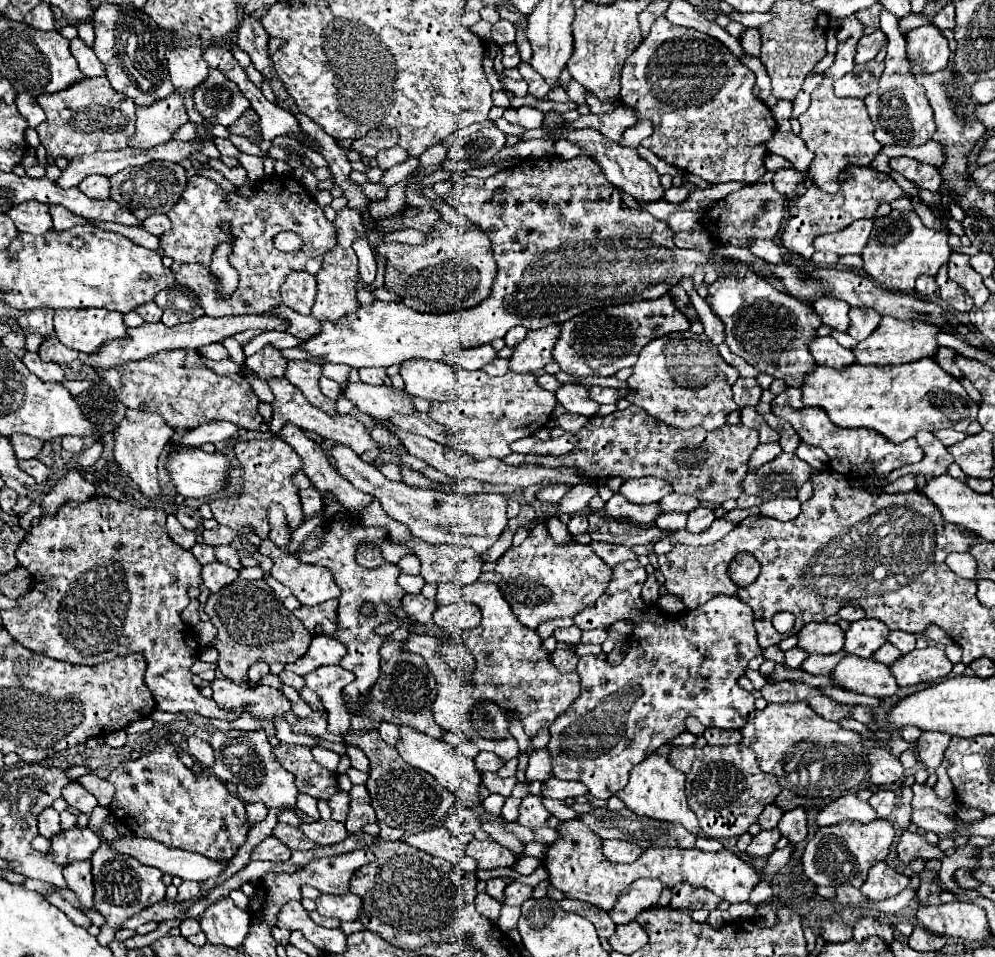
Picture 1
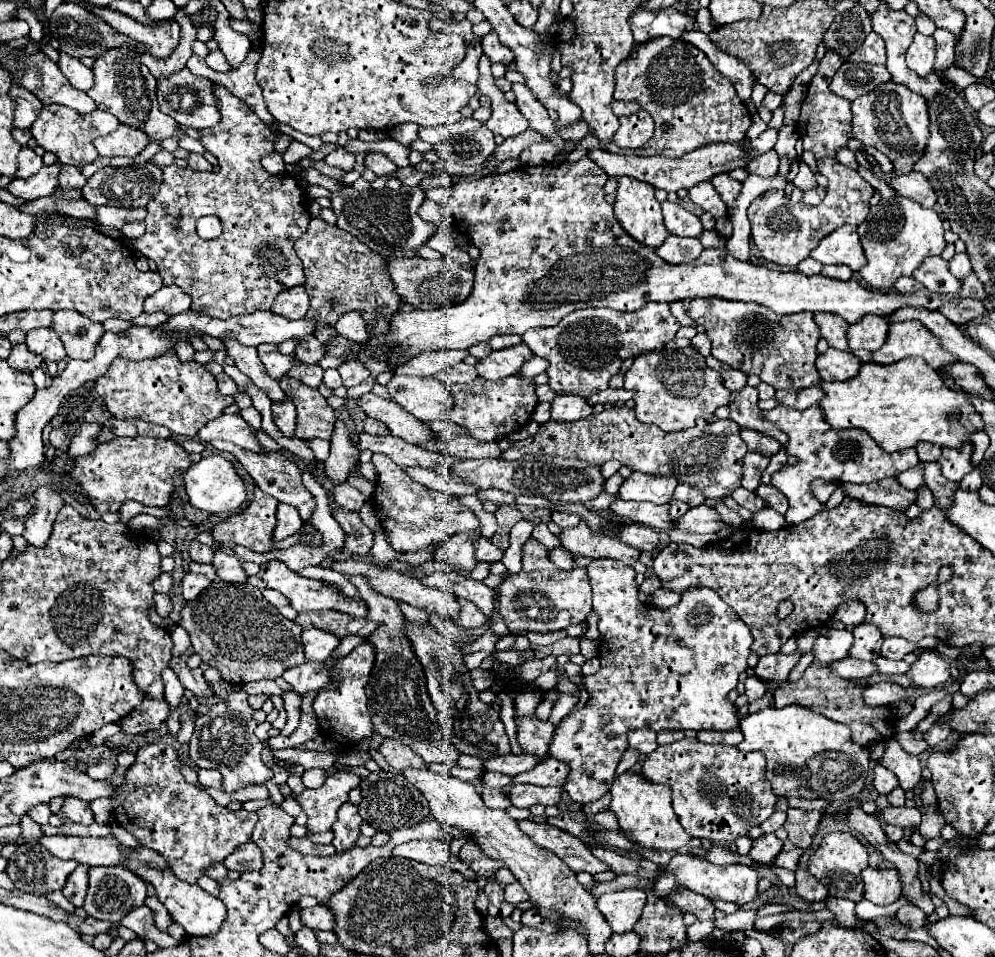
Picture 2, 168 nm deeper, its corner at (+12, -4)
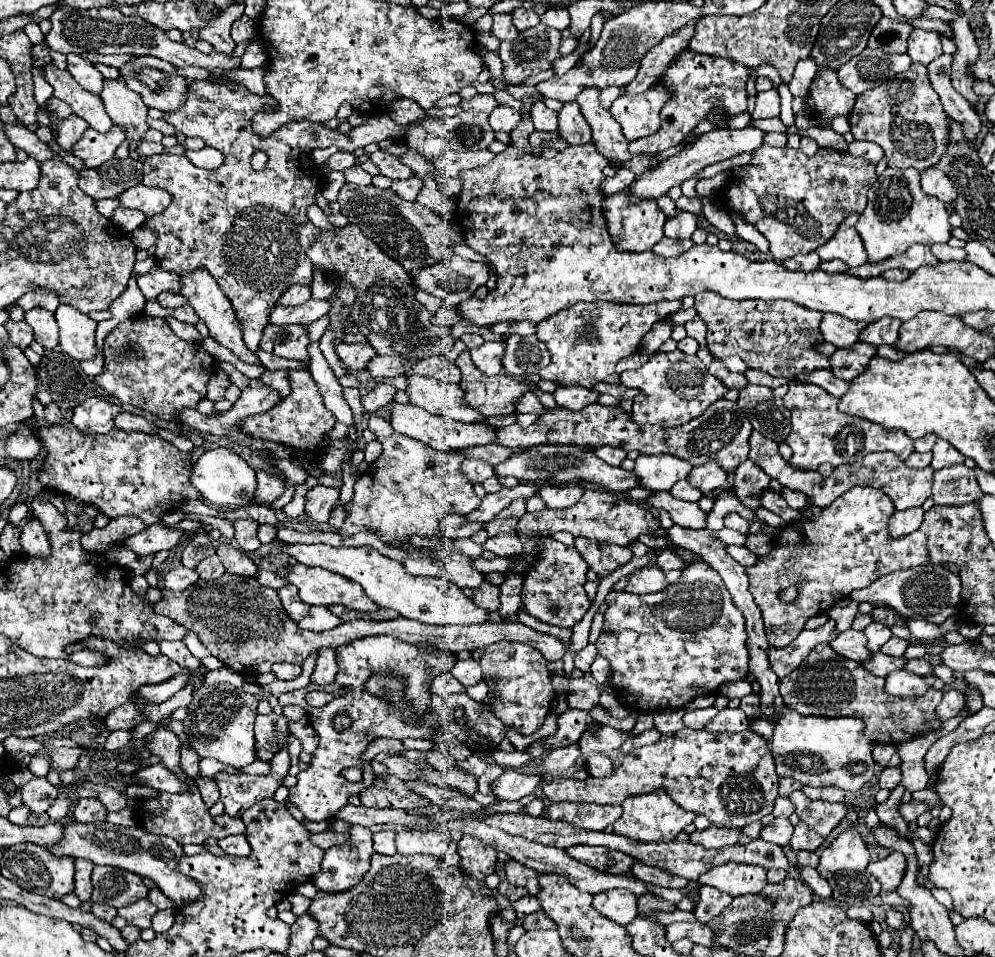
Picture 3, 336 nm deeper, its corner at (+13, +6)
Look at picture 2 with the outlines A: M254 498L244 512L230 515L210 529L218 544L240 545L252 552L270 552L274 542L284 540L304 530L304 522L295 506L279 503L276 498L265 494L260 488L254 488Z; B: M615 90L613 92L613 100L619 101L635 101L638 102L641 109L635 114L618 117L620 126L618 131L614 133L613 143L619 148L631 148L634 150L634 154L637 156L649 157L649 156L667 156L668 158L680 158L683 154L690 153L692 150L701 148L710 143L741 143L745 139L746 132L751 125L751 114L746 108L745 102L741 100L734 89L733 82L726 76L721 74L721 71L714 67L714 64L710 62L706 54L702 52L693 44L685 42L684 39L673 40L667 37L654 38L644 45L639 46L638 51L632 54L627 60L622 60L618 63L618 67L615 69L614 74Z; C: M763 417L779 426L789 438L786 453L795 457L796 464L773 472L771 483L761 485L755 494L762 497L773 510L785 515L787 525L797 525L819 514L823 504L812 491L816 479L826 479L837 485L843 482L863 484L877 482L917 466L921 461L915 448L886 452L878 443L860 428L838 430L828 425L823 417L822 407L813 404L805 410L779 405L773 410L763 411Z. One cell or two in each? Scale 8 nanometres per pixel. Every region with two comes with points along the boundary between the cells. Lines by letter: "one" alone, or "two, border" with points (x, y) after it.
A: two, border (279, 503), (275, 509), (276, 525), (272, 530), (273, 542)
B: two, border (641, 109), (644, 109), (653, 119), (654, 130), (651, 137), (634, 150)
C: two, border (770, 483), (788, 502), (785, 515)

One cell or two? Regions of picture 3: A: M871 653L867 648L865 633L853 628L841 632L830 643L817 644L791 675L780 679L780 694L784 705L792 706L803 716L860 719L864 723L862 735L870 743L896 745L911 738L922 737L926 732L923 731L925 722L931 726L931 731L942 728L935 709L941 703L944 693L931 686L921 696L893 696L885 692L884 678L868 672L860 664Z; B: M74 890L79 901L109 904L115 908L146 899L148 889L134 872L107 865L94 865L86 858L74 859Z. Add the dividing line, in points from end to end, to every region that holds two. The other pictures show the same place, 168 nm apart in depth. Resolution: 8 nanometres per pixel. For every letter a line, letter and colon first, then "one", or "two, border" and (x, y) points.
A: two, border (829, 643), (828, 645), (838, 654), (859, 662)
B: two, border (94, 865), (91, 871), (92, 890), (89, 897), (90, 900)

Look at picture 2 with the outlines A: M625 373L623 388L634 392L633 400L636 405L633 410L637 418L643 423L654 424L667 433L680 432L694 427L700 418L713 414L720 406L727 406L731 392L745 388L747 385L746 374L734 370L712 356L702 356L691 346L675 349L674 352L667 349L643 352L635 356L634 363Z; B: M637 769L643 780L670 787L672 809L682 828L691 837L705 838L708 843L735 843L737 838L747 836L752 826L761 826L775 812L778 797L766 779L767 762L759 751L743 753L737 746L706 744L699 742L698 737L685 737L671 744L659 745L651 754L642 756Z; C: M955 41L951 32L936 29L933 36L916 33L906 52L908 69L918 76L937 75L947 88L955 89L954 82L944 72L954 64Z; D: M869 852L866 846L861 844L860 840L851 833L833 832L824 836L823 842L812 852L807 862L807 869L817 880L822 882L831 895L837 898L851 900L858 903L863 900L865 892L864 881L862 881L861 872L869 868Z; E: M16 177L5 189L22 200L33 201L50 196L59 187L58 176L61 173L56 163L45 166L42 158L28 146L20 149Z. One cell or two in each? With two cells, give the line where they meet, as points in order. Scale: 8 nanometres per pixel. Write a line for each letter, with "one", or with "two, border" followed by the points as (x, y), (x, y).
A: two, border (707, 357), (706, 364), (720, 376), (723, 384), (731, 391)
B: one
C: two, border (930, 37), (933, 39), (936, 48), (932, 73)
D: one
E: two, border (44, 166), (28, 177), (16, 177)

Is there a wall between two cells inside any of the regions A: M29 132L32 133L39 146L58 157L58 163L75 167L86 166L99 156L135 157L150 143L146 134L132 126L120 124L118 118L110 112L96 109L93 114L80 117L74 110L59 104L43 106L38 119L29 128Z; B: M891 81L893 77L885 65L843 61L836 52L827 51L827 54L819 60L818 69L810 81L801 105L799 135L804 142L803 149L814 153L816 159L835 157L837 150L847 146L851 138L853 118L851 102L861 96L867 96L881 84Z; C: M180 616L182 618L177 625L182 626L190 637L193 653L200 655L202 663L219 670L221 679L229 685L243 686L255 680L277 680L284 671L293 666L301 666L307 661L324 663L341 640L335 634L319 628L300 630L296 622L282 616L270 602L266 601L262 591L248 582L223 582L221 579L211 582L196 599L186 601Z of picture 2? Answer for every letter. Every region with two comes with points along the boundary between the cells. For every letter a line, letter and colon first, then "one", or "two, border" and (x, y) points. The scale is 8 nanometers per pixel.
A: two, border (120, 125), (108, 133), (99, 135), (92, 141), (93, 147), (99, 155)
B: two, border (843, 61), (831, 77), (829, 88), (850, 102)
C: two, border (300, 630), (300, 640), (307, 660)

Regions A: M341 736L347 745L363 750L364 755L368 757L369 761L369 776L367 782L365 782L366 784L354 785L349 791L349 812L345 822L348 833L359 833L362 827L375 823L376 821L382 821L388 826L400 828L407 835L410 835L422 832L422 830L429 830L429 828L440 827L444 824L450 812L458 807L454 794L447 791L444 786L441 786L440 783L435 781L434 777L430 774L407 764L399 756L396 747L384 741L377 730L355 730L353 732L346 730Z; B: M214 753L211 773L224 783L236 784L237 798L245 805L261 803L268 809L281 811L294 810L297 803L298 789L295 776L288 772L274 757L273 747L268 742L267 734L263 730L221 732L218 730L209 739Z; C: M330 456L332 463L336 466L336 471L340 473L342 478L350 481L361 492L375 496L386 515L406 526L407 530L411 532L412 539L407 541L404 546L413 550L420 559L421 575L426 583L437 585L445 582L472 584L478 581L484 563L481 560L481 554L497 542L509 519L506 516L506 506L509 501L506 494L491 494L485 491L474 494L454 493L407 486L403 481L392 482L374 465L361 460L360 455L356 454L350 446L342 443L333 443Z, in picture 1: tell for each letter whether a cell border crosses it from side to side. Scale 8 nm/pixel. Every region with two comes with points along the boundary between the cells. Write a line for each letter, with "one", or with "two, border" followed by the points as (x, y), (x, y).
A: two, border (365, 784), (370, 804), (377, 820)
B: one
C: two, border (412, 537), (418, 537), (435, 545), (466, 545), (480, 555)

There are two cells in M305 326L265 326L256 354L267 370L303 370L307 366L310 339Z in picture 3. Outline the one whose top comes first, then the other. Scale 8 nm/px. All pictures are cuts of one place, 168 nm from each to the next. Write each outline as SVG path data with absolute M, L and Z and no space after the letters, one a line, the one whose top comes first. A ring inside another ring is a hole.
M295 324L265 326L259 349L280 358L308 361L310 339L307 332L305 326Z
M257 349L257 357L261 365L267 370L303 370L307 366L308 361L300 361L293 359L285 359L274 356L273 354L268 354L264 350Z

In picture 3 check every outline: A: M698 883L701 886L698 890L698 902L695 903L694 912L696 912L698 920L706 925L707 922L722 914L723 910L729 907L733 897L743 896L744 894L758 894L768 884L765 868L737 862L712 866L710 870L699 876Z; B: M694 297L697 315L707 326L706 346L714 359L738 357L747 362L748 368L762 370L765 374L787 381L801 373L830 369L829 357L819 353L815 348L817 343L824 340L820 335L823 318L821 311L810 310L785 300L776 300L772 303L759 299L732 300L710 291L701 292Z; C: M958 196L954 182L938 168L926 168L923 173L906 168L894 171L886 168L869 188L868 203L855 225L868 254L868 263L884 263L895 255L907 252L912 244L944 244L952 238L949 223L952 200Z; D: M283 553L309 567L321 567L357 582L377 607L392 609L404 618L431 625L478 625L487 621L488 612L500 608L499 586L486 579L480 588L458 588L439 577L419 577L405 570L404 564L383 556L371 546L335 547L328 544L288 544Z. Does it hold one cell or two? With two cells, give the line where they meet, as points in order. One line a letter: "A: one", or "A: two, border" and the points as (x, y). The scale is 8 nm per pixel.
A: two, border (701, 885), (705, 884), (715, 887), (732, 897)
B: one
C: two, border (920, 173), (920, 187), (926, 193), (935, 196), (948, 206)
D: two, border (462, 589), (478, 607), (483, 607), (488, 611)

